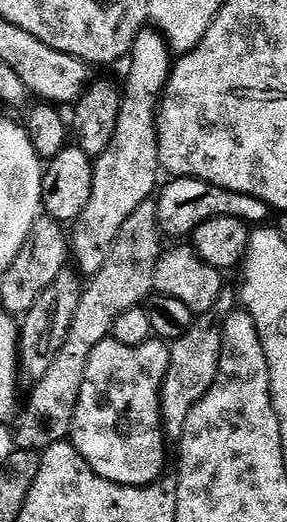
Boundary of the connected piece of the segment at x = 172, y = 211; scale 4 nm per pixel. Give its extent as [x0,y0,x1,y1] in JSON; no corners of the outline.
[154,177,269,236]

